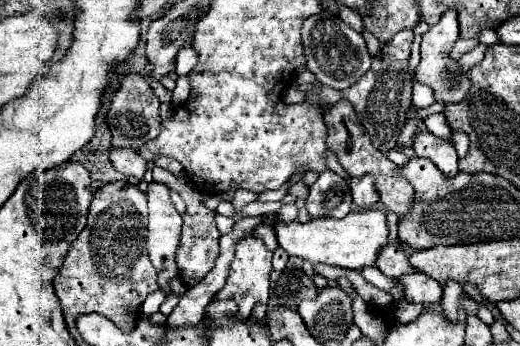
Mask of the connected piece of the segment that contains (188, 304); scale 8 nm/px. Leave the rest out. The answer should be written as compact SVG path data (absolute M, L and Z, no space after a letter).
M257 216L257 218L241 218L241 220L235 222L235 226L233 226L233 230L231 230L229 234L223 234L223 236L221 236L221 240L219 240L219 242L221 242L221 254L219 254L219 258L217 258L217 264L215 264L213 272L209 272L197 286L189 288L189 290L179 298L177 308L175 308L175 310L169 314L169 318L167 318L167 324L169 324L171 328L199 326L199 324L203 322L203 318L205 318L205 306L207 306L211 300L215 300L217 292L223 288L223 284L225 284L225 280L227 280L227 276L229 276L231 262L233 262L233 258L235 258L235 246L237 246L237 242L243 240L247 234L253 234L253 230L259 226L259 222L261 222L259 216Z

